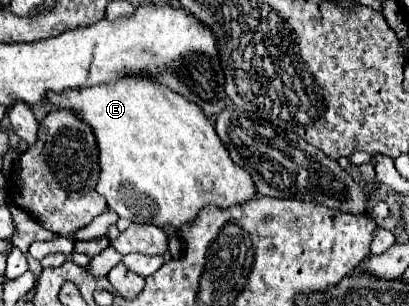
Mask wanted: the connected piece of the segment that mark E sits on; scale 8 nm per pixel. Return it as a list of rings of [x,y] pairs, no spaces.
[[[128,74],[112,84],[72,88],[68,92],[60,92],[60,96],[52,96],[50,102],[58,108],[76,112],[76,116],[92,128],[96,146],[100,148],[100,176],[96,190],[106,198],[108,208],[112,208],[120,218],[158,228],[164,224],[180,228],[182,224],[192,222],[208,204],[230,208],[256,196],[252,178],[244,168],[232,162],[204,112],[182,96],[176,96],[176,92],[164,88],[164,84],[156,84],[148,74]]]

